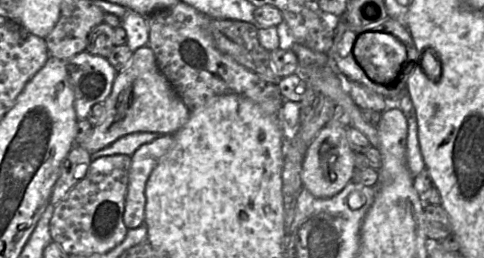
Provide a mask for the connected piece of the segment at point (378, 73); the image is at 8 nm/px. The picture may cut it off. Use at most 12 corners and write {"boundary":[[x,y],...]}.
{"boundary":[[373,31],[357,37],[353,56],[380,85],[407,59],[399,38]]}

